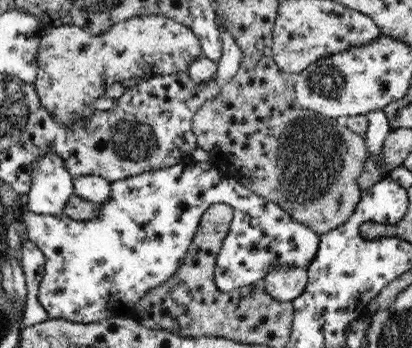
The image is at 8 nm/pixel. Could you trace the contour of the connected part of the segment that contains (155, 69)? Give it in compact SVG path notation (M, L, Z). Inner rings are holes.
M152 16L133 18L117 25L112 25L106 33L91 35L86 29L77 26L57 26L47 29L39 49L37 77L33 83L41 107L49 111L49 116L64 129L73 129L73 123L85 121L96 115L94 104L105 97L105 93L113 83L127 81L133 77L141 77L145 73L154 73L154 76L175 72L187 72L191 60L202 55L199 39L191 28L177 23L169 18Z

